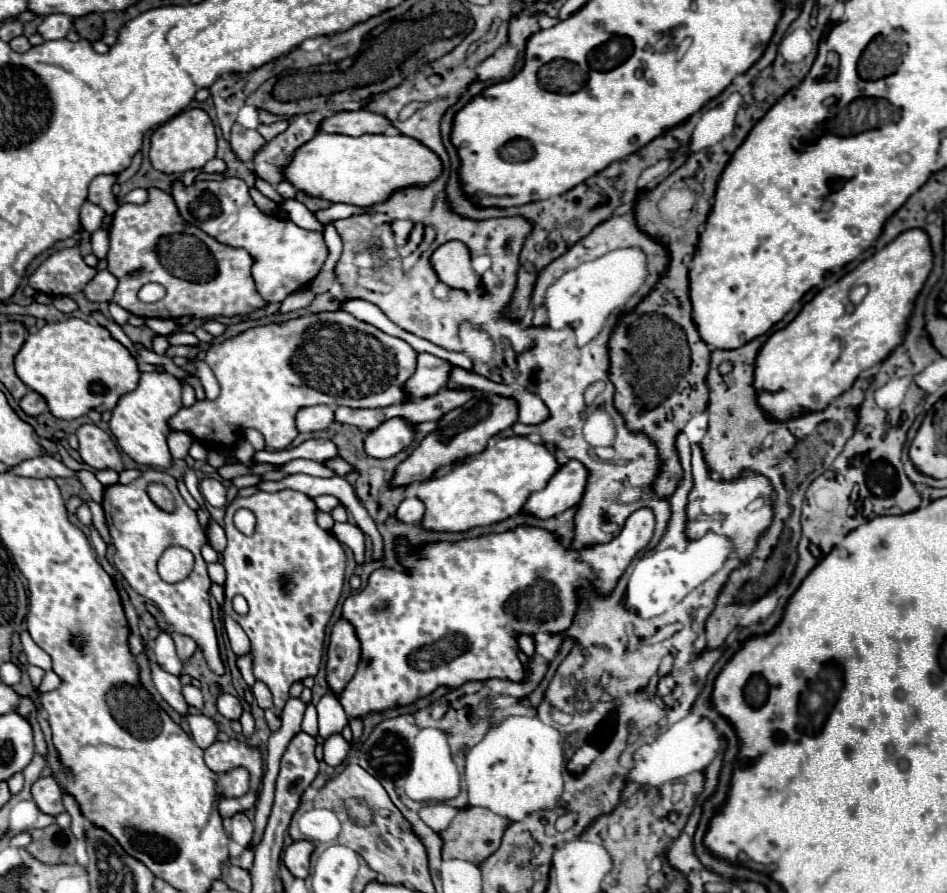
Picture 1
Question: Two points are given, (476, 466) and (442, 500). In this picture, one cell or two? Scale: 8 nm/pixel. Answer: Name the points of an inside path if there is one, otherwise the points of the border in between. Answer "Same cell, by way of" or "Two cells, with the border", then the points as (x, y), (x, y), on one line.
Same cell, by way of (460, 476)

